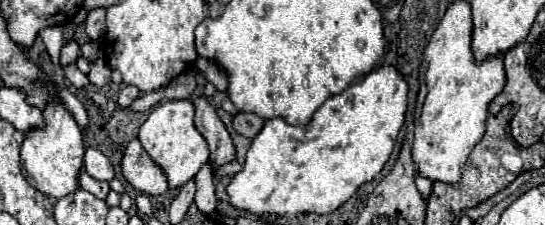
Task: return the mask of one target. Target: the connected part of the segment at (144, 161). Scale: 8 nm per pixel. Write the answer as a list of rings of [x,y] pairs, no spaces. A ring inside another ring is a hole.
[[[138,139],[130,141],[124,151],[122,173],[134,189],[144,191],[146,195],[168,193],[168,179],[164,171],[152,161],[152,157],[144,151]]]

